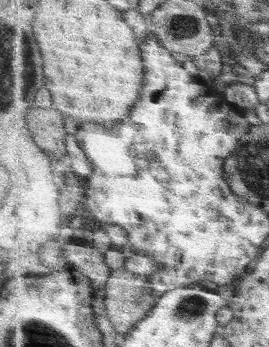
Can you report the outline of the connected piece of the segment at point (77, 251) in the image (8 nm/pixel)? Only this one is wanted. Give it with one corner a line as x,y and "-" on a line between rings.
65,245
65,251
59,253
65,253
65,261
67,261
65,269
74,268
83,271
85,275
91,275
91,279
95,279
95,287
99,289
107,287
105,281
111,277
114,269
105,262
103,253
99,251
95,253
95,249
87,245

